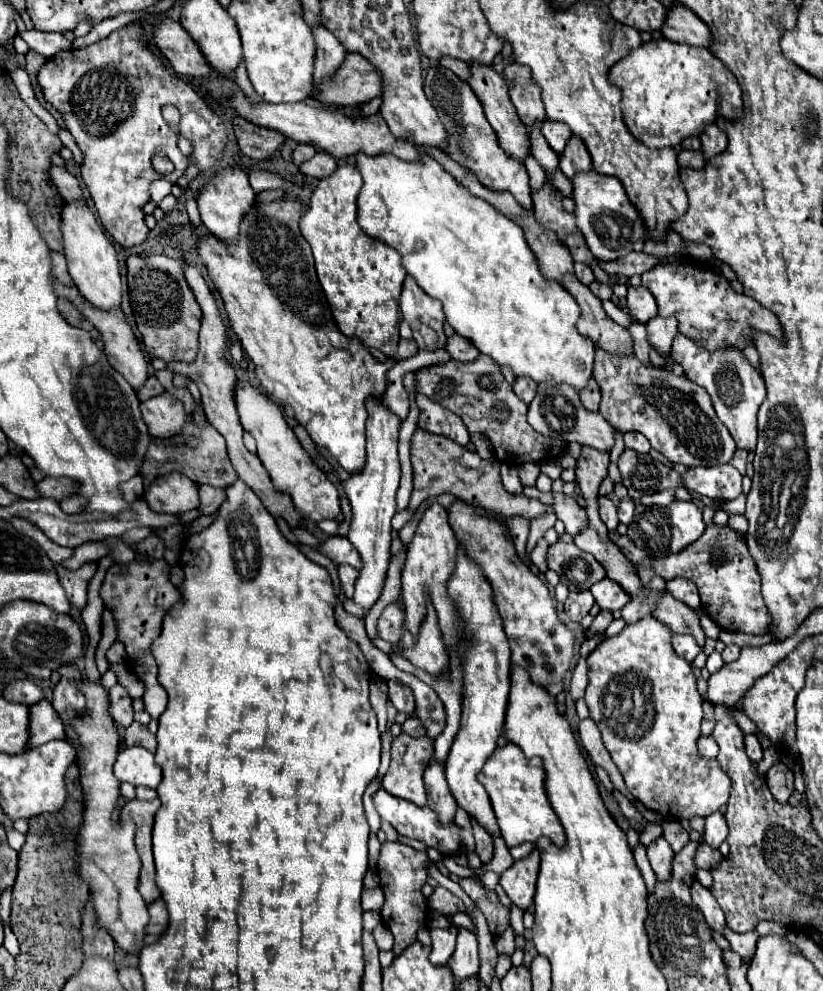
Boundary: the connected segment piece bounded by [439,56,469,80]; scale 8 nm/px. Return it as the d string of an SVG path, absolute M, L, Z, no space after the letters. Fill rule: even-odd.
M443 56L443 58L439 58L439 64L443 68L449 68L453 74L457 74L463 80L469 78L469 66L463 60L457 60L457 58L451 58L451 56Z

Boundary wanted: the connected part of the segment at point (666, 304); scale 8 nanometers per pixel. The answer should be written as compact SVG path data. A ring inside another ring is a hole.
M657 264L655 268L647 270L641 278L643 286L649 288L649 292L657 300L659 316L677 318L679 332L695 340L701 348L709 352L727 348L743 350L749 342L753 342L755 332L765 332L777 340L783 338L783 328L771 310L759 306L745 294L737 294L725 276L717 274L711 268L705 268L703 264Z

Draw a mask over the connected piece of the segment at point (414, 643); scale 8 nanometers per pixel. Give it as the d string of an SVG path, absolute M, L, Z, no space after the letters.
M431 602L427 604L427 616L419 628L417 640L413 640L413 636L403 628L401 656L405 656L413 666L433 676L439 676L447 670L447 646L443 644L437 614Z

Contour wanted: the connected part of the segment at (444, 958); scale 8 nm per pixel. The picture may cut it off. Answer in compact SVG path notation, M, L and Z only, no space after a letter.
M449 926L447 930L435 928L431 930L433 950L431 950L431 964L435 966L447 966L451 954L455 952L455 940L457 940L457 926Z

